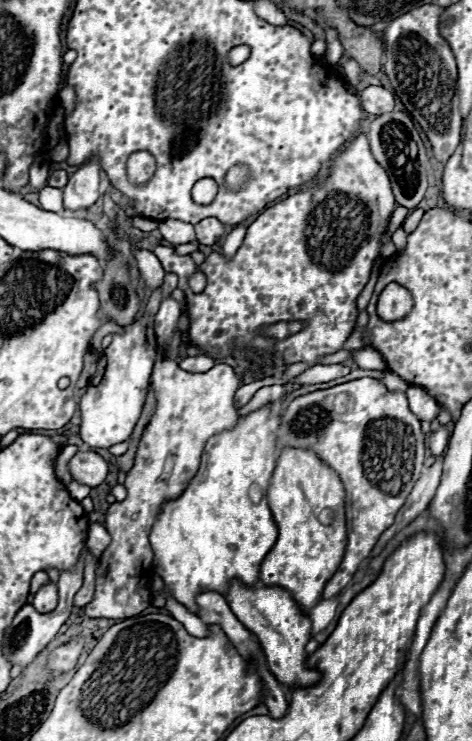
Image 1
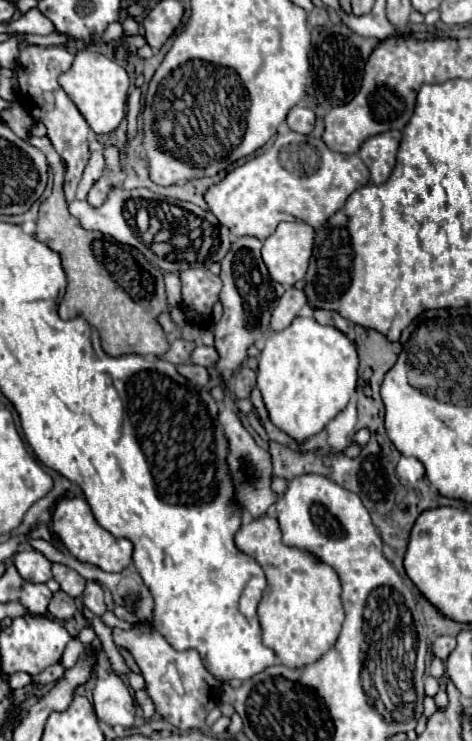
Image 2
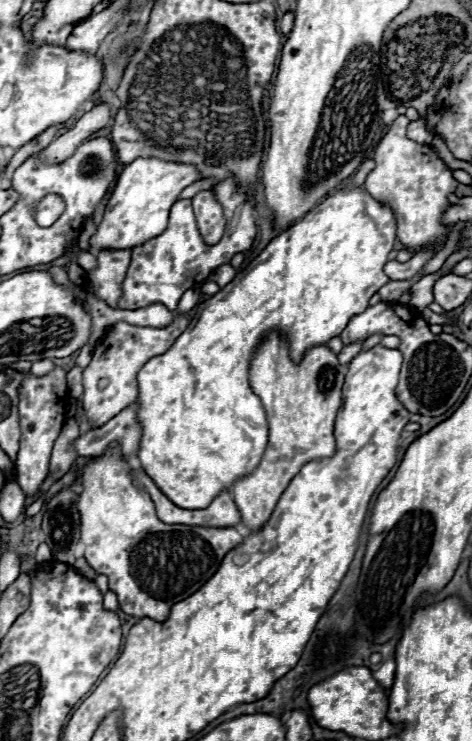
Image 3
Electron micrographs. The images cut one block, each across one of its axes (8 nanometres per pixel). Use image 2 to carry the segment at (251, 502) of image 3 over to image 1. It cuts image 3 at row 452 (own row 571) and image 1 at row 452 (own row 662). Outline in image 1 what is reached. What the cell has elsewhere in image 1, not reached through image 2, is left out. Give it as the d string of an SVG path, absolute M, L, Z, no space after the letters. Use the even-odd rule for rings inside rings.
M284 448L276 462L266 496L268 496L268 504L270 504L270 510L272 510L272 516L276 520L280 534L278 534L274 548L266 554L260 566L260 580L266 586L278 586L290 592L294 602L300 606L300 610L308 614L308 610L312 610L322 600L326 582L332 578L332 574L336 572L338 564L344 558L346 538L348 538L346 516L344 516L344 486L340 484L338 476L314 452L300 450L300 448ZM322 510L328 510L332 514L332 520L328 524L322 524L318 518Z

